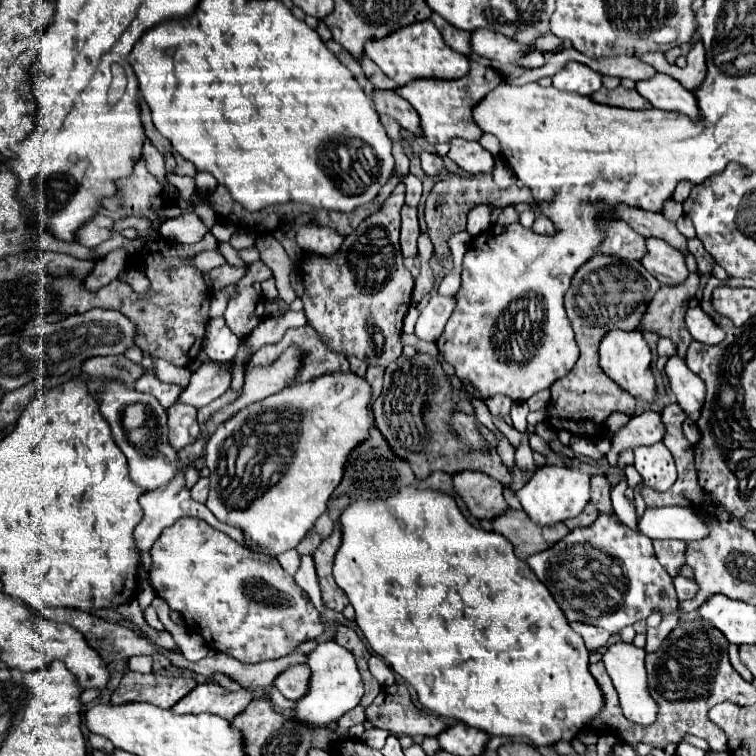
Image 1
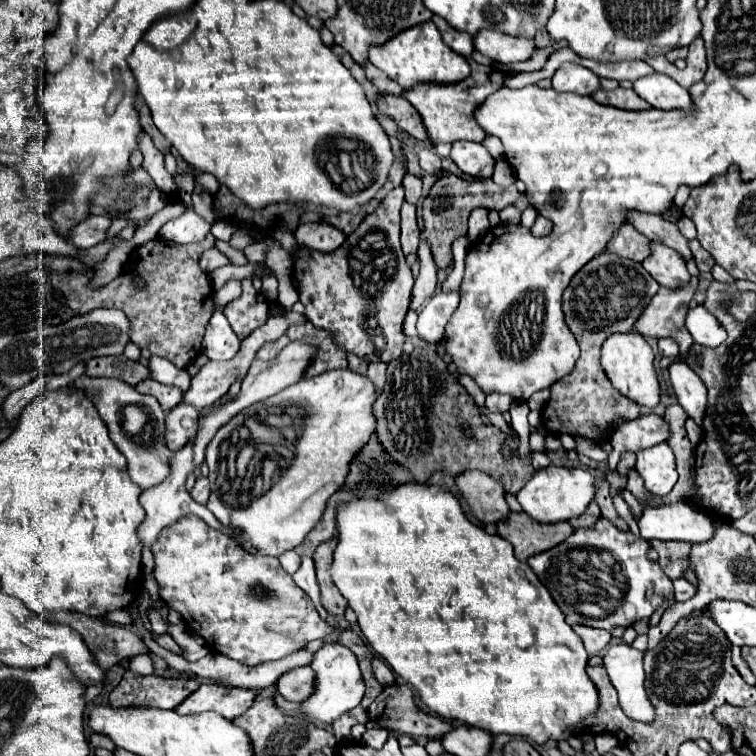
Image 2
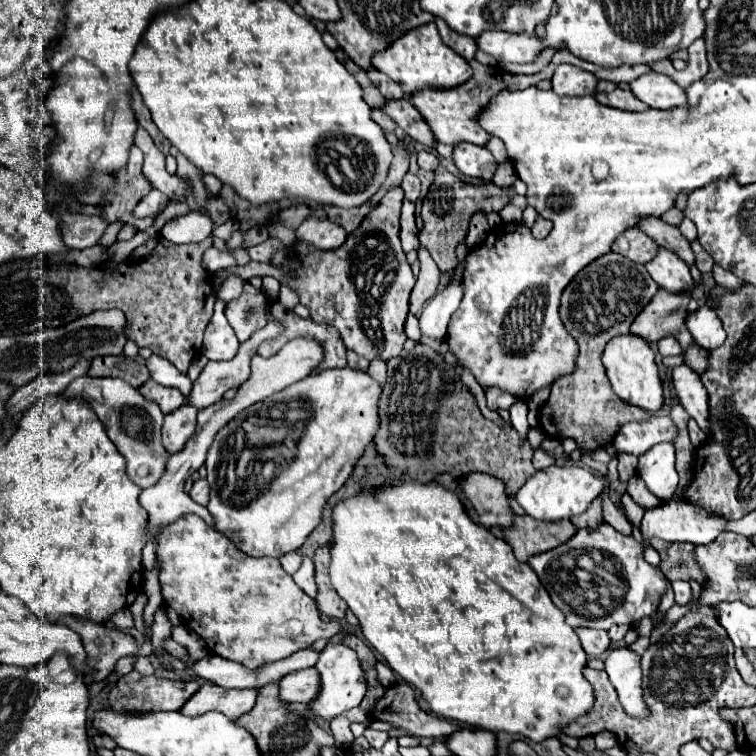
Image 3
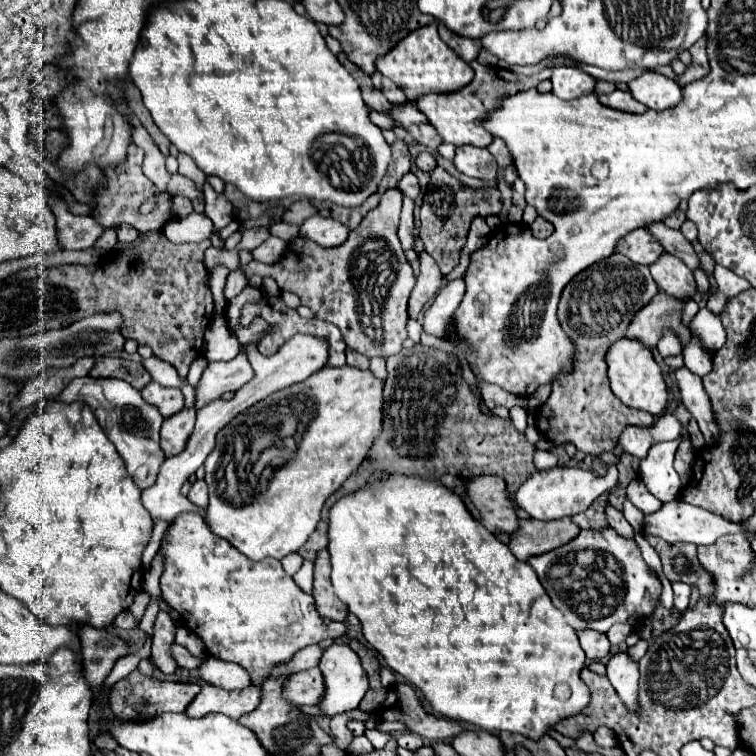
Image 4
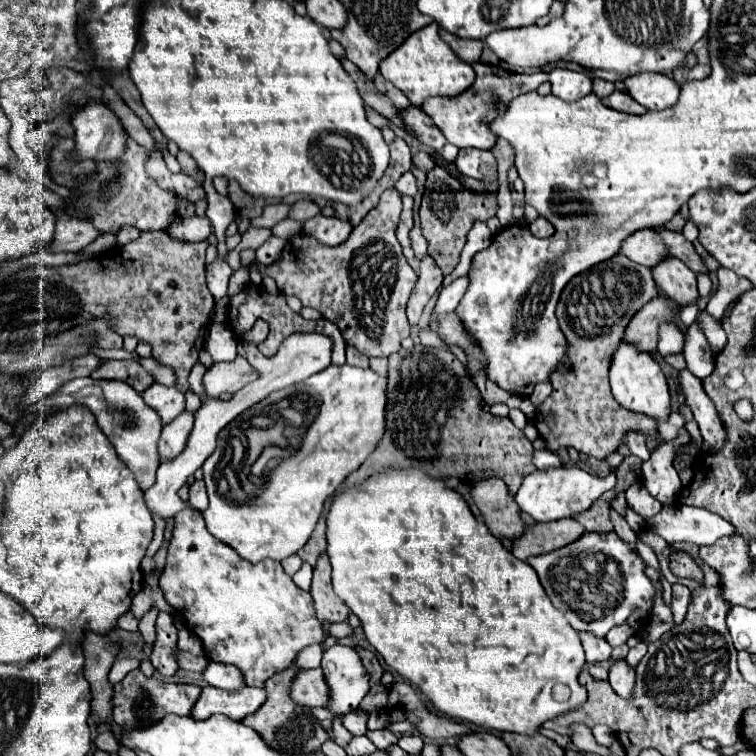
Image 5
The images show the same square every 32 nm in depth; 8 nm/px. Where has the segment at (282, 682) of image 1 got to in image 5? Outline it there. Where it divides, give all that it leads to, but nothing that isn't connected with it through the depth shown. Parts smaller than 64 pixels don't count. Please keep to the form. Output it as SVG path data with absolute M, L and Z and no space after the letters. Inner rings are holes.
M300 670L298 678L294 678L294 686L290 686L290 698L300 706L326 706L328 690L322 670Z

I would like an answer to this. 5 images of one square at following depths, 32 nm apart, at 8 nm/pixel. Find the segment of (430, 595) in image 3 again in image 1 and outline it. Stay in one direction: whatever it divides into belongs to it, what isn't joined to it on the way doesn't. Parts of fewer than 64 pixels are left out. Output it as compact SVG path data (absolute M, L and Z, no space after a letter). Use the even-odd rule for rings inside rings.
M402 488L398 494L386 500L352 502L342 512L340 524L342 524L342 546L338 548L334 558L334 580L342 590L346 590L350 604L356 610L356 624L366 636L372 650L378 656L382 656L396 674L400 674L408 684L414 686L422 706L430 708L440 716L446 718L452 716L454 720L460 720L472 728L484 730L488 736L526 736L534 746L552 746L560 740L570 742L576 736L576 732L586 728L592 722L592 718L604 710L606 698L598 682L594 682L594 678L590 676L588 650L582 642L582 636L570 628L560 606L546 590L546 586L538 582L530 566L520 558L516 558L512 544L502 534L472 528L468 520L462 516L452 496L436 490Z

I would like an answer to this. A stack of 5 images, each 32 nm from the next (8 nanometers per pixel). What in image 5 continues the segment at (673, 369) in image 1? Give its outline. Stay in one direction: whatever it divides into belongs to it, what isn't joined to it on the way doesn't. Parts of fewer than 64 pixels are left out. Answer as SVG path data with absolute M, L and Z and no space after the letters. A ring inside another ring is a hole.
M680 370L678 380L680 380L682 394L686 398L686 404L690 406L690 410L694 414L694 420L700 426L700 432L702 432L702 438L704 438L702 450L704 452L718 452L722 448L724 440L726 440L726 432L722 428L722 420L720 420L712 400L702 390L702 380L696 378L688 370Z

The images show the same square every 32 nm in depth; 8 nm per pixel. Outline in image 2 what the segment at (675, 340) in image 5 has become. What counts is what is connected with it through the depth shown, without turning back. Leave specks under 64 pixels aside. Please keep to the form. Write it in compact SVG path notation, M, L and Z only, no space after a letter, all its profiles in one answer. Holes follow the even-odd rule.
M660 338L658 340L658 352L662 356L678 356L678 344L670 338Z

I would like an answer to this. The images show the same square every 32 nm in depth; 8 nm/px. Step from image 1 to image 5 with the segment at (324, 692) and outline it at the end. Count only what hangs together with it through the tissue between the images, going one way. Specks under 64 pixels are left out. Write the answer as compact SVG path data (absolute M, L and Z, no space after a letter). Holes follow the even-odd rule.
M334 644L332 648L324 650L320 668L330 690L326 710L332 714L346 714L356 710L360 700L370 690L368 672L364 670L356 650Z

